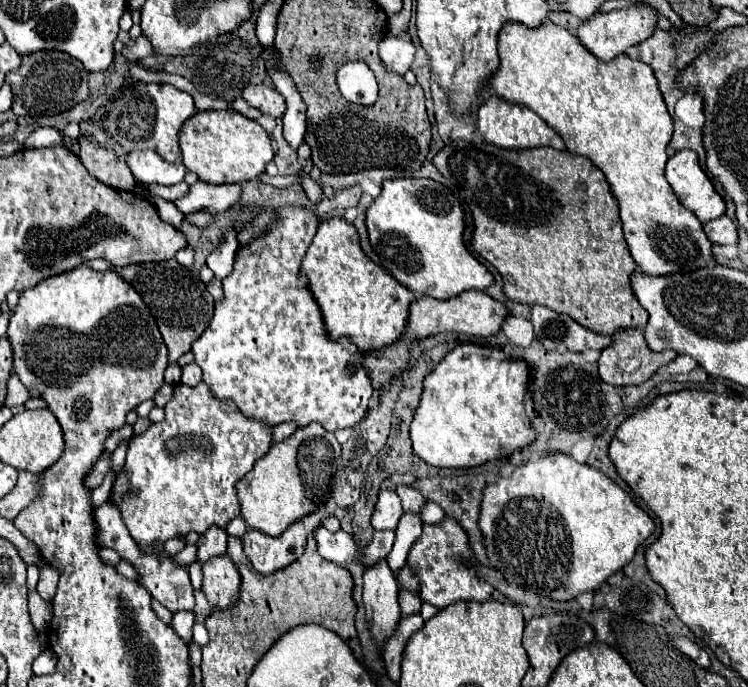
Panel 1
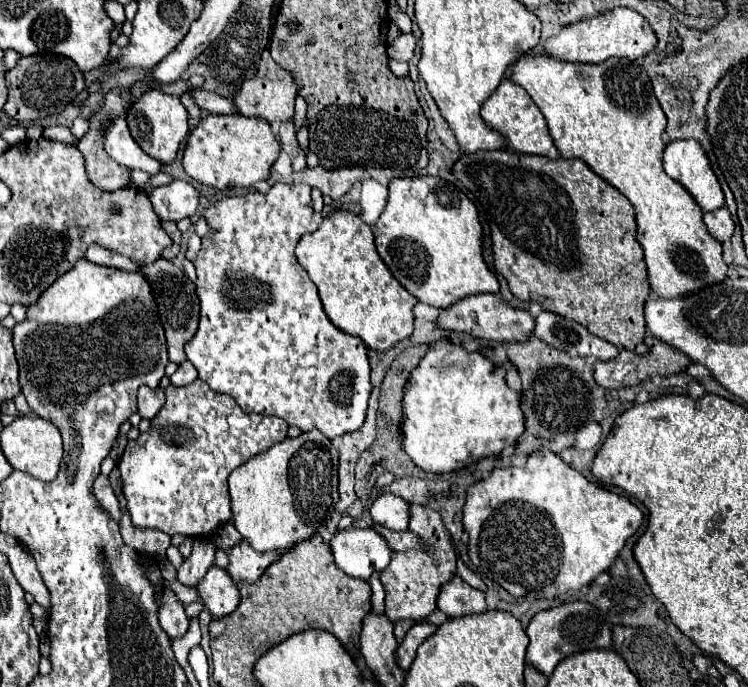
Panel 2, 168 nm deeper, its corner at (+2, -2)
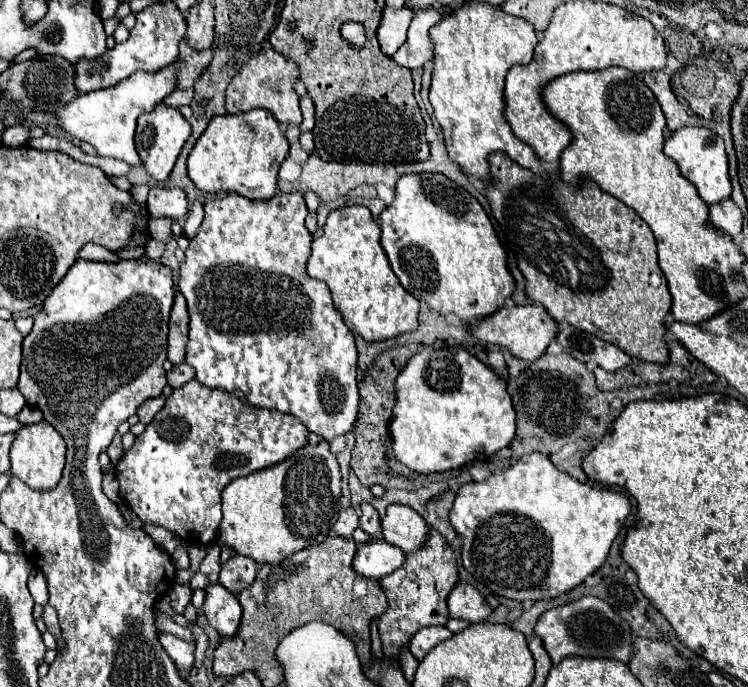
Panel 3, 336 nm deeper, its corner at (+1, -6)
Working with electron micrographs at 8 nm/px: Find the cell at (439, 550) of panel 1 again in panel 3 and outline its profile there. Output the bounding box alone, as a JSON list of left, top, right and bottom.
[448,582,492,622]

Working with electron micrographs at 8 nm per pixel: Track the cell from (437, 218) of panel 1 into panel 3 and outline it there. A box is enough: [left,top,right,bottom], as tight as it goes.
[380,174,514,322]

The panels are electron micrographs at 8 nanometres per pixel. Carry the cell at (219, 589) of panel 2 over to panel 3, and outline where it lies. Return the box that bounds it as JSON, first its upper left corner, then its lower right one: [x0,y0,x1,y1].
[204,584,240,636]

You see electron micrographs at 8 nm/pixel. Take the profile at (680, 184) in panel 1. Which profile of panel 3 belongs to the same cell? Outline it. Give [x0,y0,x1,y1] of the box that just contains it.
[664,126,732,206]

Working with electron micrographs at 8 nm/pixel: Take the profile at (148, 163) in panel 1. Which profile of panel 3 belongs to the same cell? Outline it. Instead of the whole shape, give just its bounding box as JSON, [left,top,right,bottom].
[52,62,178,166]

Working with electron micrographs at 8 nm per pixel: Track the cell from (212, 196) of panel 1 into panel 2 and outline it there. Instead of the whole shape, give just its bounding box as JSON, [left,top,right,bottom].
[149,180,199,220]

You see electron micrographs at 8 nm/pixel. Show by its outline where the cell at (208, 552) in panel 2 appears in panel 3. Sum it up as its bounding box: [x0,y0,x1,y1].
[170,584,192,614]

